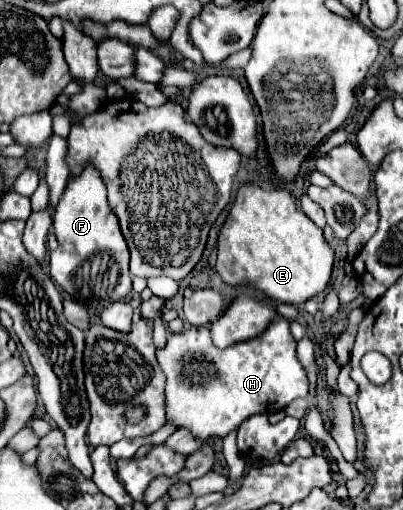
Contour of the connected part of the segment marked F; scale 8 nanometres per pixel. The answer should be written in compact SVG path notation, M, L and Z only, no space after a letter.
M86 164L82 174L68 178L54 212L58 248L50 254L50 276L66 294L94 310L102 310L108 304L124 300L132 290L128 244L106 198L106 184L102 182L100 172L94 164Z

